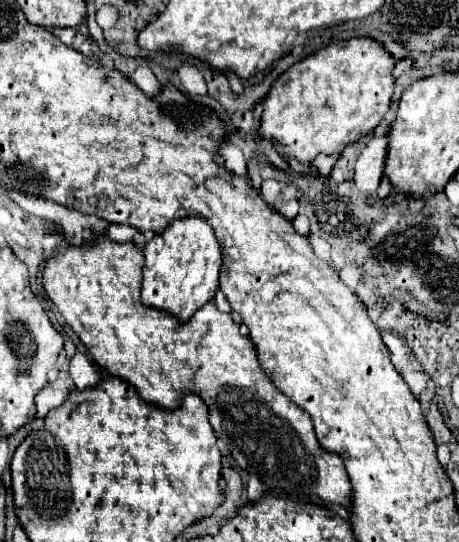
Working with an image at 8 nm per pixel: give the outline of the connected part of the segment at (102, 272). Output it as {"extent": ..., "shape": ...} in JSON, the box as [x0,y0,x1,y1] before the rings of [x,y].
{"extent":[42,222,350,504],"shape":[[[58,222],[50,224],[48,234],[56,236],[58,242],[54,254],[42,266],[44,290],[100,368],[130,382],[148,404],[166,410],[178,408],[188,392],[198,394],[210,408],[210,424],[216,436],[226,442],[236,464],[250,474],[258,474],[268,490],[294,500],[310,500],[316,494],[330,504],[350,504],[350,482],[342,458],[320,448],[314,438],[312,418],[274,386],[274,380],[268,378],[258,362],[252,340],[240,332],[240,326],[230,314],[220,312],[212,300],[196,310],[188,322],[180,322],[174,314],[148,308],[140,302],[144,252],[134,242],[114,242],[100,232],[92,236],[92,246],[76,246],[66,238]]]}

